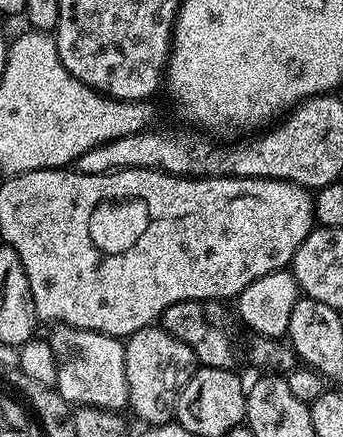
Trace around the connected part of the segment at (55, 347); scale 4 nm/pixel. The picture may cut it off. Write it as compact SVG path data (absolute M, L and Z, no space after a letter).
M57 325L50 331L53 332L48 333L47 340L57 362L56 389L61 396L70 405L120 412L129 402L124 342L116 335L78 327Z

